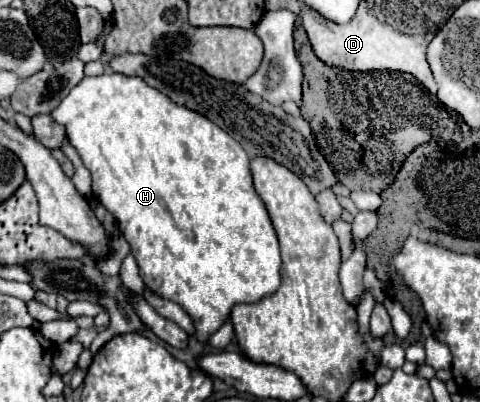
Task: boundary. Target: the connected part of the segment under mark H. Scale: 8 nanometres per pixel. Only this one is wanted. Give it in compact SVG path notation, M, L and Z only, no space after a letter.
M105 72L101 76L85 76L77 86L71 88L71 92L61 100L61 104L51 112L51 116L65 126L69 142L77 148L85 168L91 172L93 178L93 194L97 200L115 216L117 226L125 240L131 244L131 254L135 256L139 264L139 274L147 288L155 290L159 296L177 302L183 306L183 310L193 318L195 328L197 328L197 338L201 342L207 342L207 338L219 330L219 326L227 320L229 310L239 304L239 302L257 302L263 296L273 294L279 288L281 276L281 256L279 256L279 242L275 236L275 230L271 226L269 214L257 196L253 182L251 182L251 172L249 172L249 158L245 150L239 146L235 138L231 138L227 132L223 132L215 122L211 122L207 116L189 110L187 106L175 104L171 98L167 98L163 92L157 88L149 86L141 76L127 76L121 72Z

